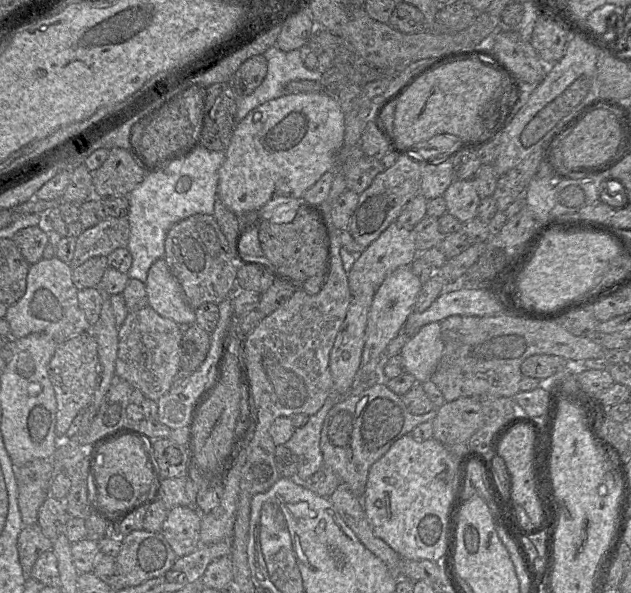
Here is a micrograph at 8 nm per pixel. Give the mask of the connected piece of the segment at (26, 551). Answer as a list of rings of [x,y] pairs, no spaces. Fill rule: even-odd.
[[[37,523],[22,528],[17,547],[22,570],[27,576],[29,576],[37,558],[52,549],[52,546],[53,542],[45,536]]]

